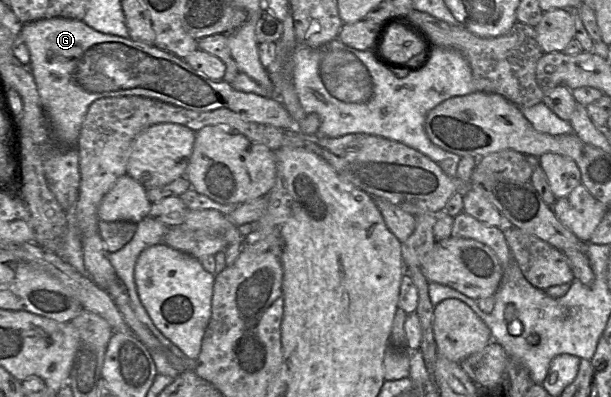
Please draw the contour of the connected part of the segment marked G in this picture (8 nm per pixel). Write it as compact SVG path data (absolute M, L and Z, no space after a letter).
M54 17L22 23L20 36L30 53L29 70L36 82L42 105L47 114L51 130L59 143L77 147L82 123L89 106L103 97L137 95L154 98L186 109L207 112L219 108L230 109L245 120L290 129L296 125L282 102L255 93L236 90L225 80L213 80L189 65L183 58L155 45L99 32L83 20Z

